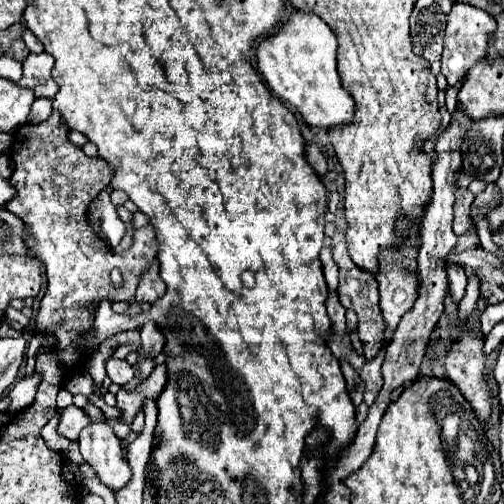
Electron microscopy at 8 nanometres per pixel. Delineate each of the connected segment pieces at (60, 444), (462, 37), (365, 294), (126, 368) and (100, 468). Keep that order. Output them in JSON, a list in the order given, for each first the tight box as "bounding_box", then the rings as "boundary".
[{"bounding_box":[41,417,69,453],"boundary":[[[53,417],[45,427],[43,427],[43,431],[41,431],[41,435],[43,435],[43,441],[47,443],[47,447],[51,449],[51,451],[57,451],[57,453],[67,453],[67,447],[69,447],[69,439],[65,439],[65,437],[59,437],[55,431],[57,427],[57,417]]]},{"bounding_box":[441,3,497,85],"boundary":[[[453,3],[449,15],[447,15],[447,29],[445,29],[445,47],[441,57],[441,73],[447,77],[449,85],[457,85],[465,73],[487,55],[487,43],[489,35],[497,29],[495,19],[469,3]]]},{"bounding_box":[333,241,385,359],"boundary":[[[345,241],[337,243],[333,247],[333,259],[339,267],[339,297],[341,297],[341,305],[345,309],[353,309],[359,317],[359,339],[365,347],[365,359],[373,359],[381,347],[383,347],[383,327],[385,327],[385,321],[383,321],[383,315],[381,315],[381,309],[379,309],[379,289],[377,289],[377,281],[375,277],[371,275],[365,275],[365,271],[361,271],[349,257],[347,253],[347,247],[345,247]]]},{"bounding_box":[105,357,135,385],"boundary":[[[109,357],[105,361],[105,369],[107,369],[107,375],[111,377],[113,383],[117,385],[127,385],[133,377],[135,377],[135,371],[133,367],[125,361],[125,359],[115,359],[115,357]]]},{"bounding_box":[79,403,131,491],"boundary":[[[87,403],[83,411],[91,423],[83,427],[79,435],[81,455],[97,471],[101,483],[117,491],[131,479],[131,467],[127,459],[123,459],[121,441],[115,437],[113,427],[105,421],[97,405]]]}]

